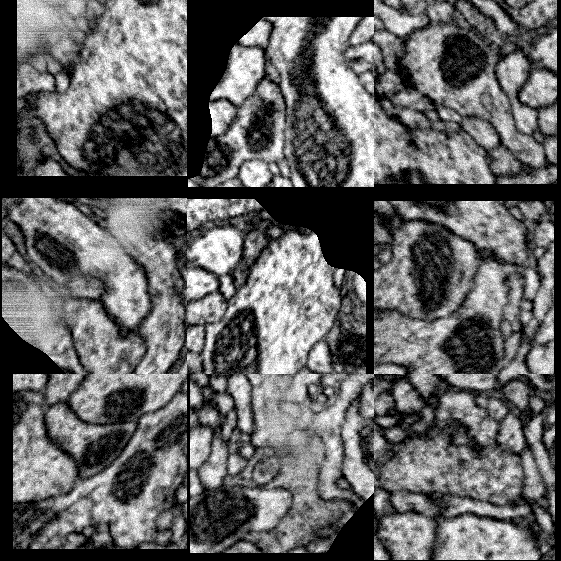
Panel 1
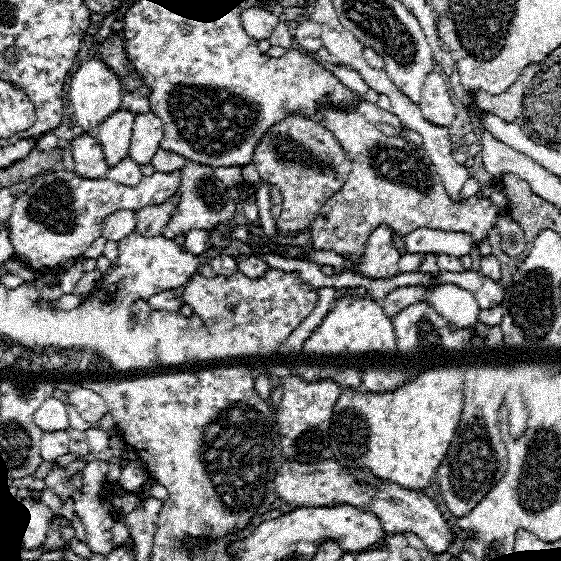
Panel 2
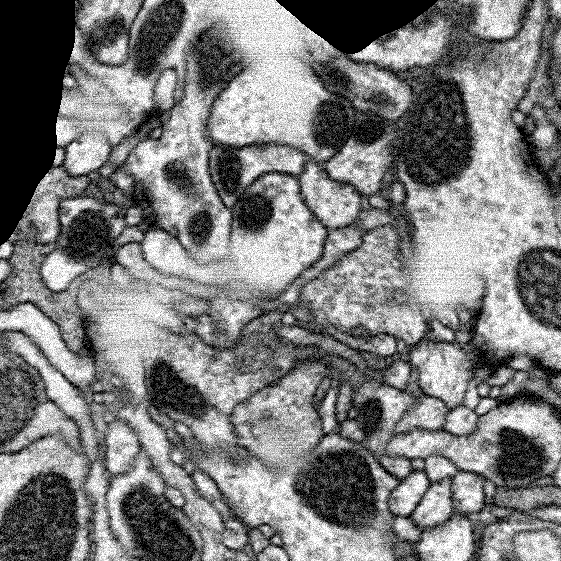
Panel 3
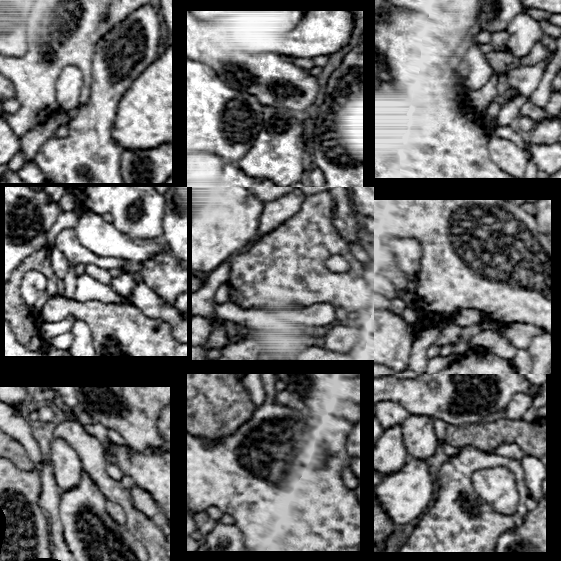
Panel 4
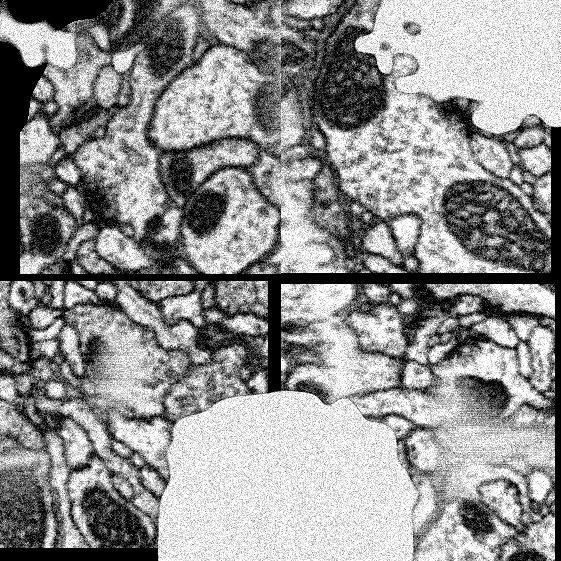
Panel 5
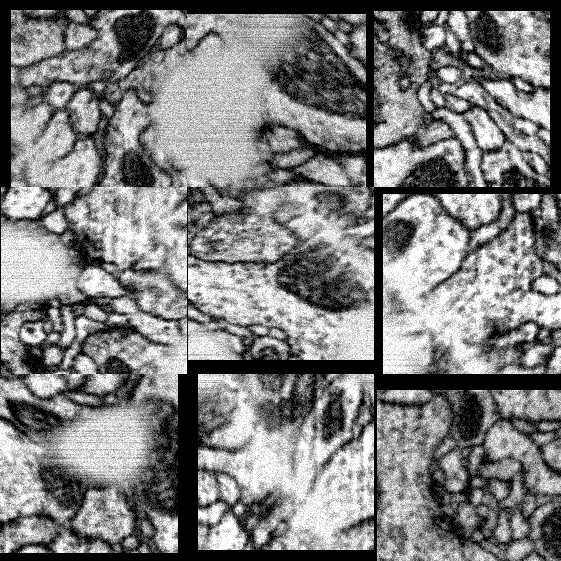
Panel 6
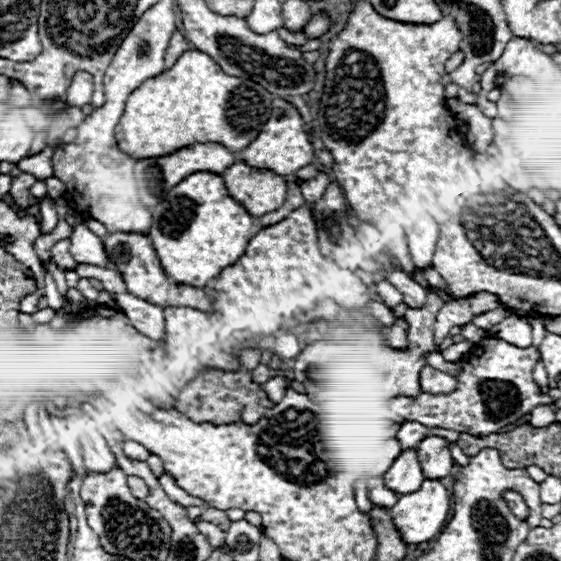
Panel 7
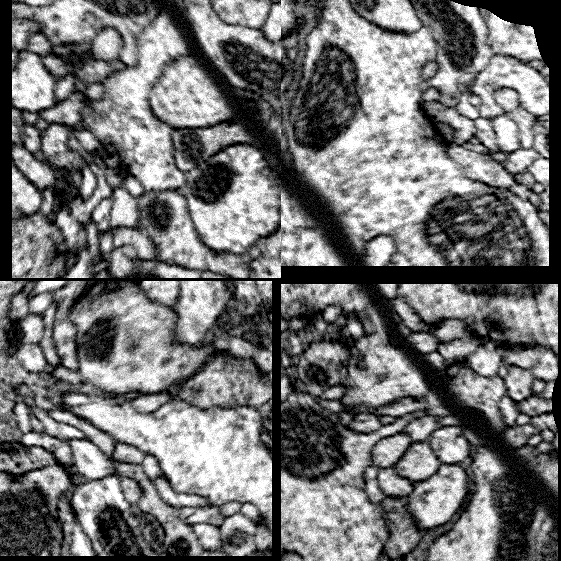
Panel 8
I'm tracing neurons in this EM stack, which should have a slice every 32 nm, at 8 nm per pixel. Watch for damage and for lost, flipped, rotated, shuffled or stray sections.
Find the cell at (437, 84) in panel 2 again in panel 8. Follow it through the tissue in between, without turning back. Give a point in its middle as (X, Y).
(89, 461)

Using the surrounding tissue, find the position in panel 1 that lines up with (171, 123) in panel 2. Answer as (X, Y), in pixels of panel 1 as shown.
(225, 324)

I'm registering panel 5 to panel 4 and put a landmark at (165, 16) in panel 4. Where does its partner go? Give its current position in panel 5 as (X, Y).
(204, 15)

